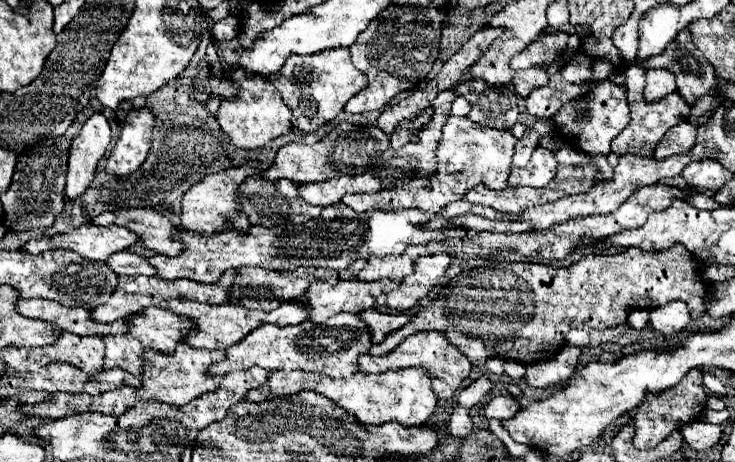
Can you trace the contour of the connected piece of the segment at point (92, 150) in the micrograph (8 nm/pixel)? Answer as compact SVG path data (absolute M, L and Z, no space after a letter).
M92 115L80 135L72 139L66 173L66 197L70 201L84 195L90 187L98 161L108 151L110 139L110 127L104 115Z

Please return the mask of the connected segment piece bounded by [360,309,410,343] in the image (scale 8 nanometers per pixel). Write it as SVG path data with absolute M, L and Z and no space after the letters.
M374 309L362 311L360 315L372 331L372 343L382 343L392 331L398 331L400 327L404 327L410 321L410 315L406 315L406 313L386 315L386 313L378 313Z

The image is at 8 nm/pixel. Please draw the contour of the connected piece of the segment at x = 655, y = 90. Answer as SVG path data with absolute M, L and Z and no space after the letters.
M648 69L646 71L646 89L644 97L648 101L658 101L664 99L666 95L676 91L676 77L668 69Z

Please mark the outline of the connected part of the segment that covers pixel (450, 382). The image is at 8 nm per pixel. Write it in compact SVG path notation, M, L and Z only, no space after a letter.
M426 331L426 333L416 333L410 335L408 339L404 339L396 351L392 351L386 357L372 357L372 355L364 355L360 357L360 369L368 371L368 373L384 373L384 371L396 371L396 369L406 369L406 367L426 367L430 371L432 377L432 387L434 393L440 399L450 399L462 385L462 381L470 375L472 371L472 363L466 359L466 355L454 347L444 331Z

